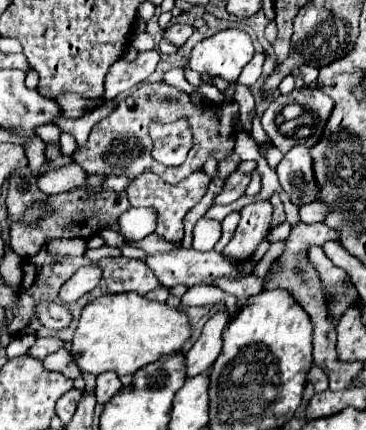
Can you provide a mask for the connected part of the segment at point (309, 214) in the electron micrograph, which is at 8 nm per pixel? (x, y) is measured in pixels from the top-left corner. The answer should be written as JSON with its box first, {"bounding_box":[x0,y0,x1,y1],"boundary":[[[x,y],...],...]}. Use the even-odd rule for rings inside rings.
{"bounding_box":[300,203,330,223],"boundary":[[[314,203],[314,205],[306,205],[306,207],[300,207],[300,219],[304,223],[322,223],[326,219],[326,213],[330,209],[326,205],[320,205],[320,203]]]}

